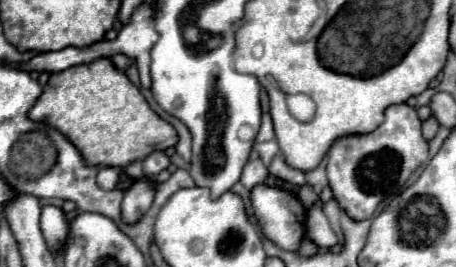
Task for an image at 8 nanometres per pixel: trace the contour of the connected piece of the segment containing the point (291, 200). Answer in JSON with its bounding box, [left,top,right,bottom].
[250,185,306,251]

